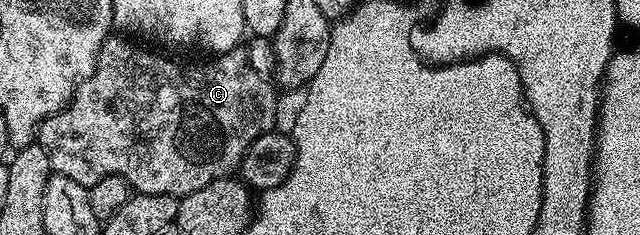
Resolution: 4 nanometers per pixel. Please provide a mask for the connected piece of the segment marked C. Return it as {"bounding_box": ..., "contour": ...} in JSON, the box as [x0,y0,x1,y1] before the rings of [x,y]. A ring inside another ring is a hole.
{"bounding_box":[36,35,277,199],"contour":[[[110,35],[99,51],[97,66],[93,74],[78,85],[76,91],[73,92],[73,100],[60,113],[46,119],[37,130],[36,144],[42,145],[47,151],[49,168],[53,173],[62,173],[67,179],[75,179],[75,183],[86,187],[99,183],[99,179],[107,175],[119,175],[129,180],[130,185],[138,193],[171,195],[180,199],[191,191],[199,191],[199,187],[207,187],[207,183],[215,179],[230,176],[240,166],[249,144],[259,139],[259,135],[270,132],[276,126],[273,125],[277,121],[277,97],[273,94],[274,86],[272,84],[269,86],[265,82],[268,80],[262,74],[257,73],[255,67],[251,67],[248,52],[244,48],[238,47],[229,53],[222,53],[216,60],[209,59],[206,65],[193,65],[190,69],[184,69],[183,66],[176,65],[175,62],[168,61],[167,58],[160,57],[157,53],[148,53],[147,50],[140,49],[132,43],[137,44],[124,36]]]}

